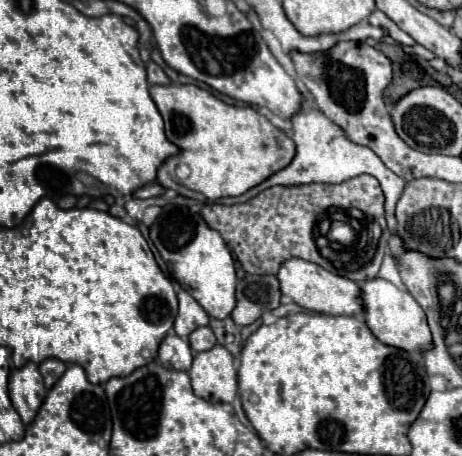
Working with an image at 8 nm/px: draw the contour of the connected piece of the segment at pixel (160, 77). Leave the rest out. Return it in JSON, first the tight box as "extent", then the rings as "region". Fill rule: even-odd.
{"extent":[148,62,170,86],"region":[[[148,62],[148,82],[150,82],[152,86],[154,86],[154,84],[164,86],[164,84],[170,84],[170,78],[164,74],[164,70],[162,70],[158,64]]]}

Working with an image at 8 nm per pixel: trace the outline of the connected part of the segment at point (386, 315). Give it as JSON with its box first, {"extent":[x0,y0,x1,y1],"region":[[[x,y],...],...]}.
{"extent":[360,255,432,354],"region":[[[391,255],[385,256],[378,276],[374,280],[362,282],[360,288],[366,308],[366,324],[380,342],[406,352],[420,352],[420,354],[428,350],[428,346],[432,346],[432,332],[428,330],[428,320],[424,318],[424,310],[408,294]]]}

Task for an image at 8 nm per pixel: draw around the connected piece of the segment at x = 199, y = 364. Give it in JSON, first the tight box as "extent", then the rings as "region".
{"extent":[188,346,238,402],"region":[[[214,346],[212,350],[196,354],[188,376],[194,394],[208,402],[232,402],[236,398],[238,376],[234,358],[224,346]]]}

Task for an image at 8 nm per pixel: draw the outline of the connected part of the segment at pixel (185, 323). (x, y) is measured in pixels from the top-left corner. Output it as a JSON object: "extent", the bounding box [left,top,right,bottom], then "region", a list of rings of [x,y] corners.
{"extent":[174,290,208,338],"region":[[[186,290],[178,292],[178,300],[180,300],[180,312],[176,316],[174,330],[180,338],[188,338],[188,334],[200,326],[208,326],[208,314]]]}

